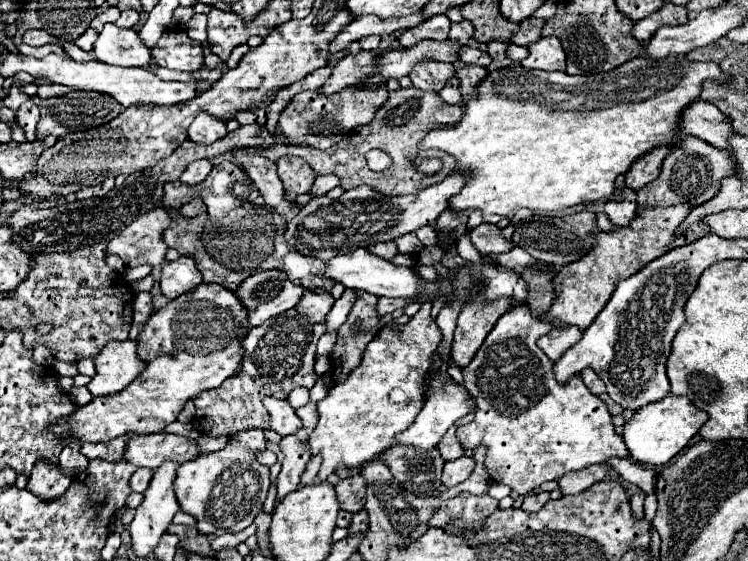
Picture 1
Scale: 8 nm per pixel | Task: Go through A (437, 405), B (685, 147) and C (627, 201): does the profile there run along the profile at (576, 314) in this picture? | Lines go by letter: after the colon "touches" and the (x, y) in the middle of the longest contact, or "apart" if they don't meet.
A: apart
B: touches (665, 205)
C: touches (630, 220)

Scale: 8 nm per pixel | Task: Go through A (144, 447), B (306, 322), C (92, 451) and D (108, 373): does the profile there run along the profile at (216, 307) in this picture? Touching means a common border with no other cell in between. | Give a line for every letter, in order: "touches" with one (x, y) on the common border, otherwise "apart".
A: touches (145, 433)
B: touches (231, 375)
C: touches (104, 441)
D: touches (134, 378)

